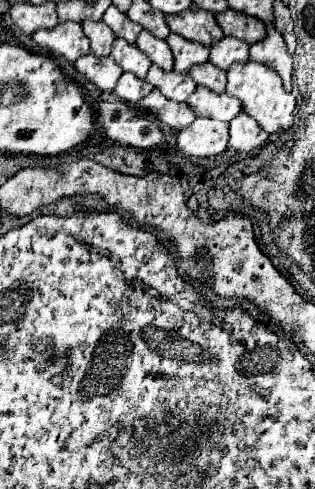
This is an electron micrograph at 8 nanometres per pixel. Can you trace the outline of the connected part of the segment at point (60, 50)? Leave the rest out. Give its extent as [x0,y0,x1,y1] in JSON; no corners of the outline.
[32,22,90,64]

